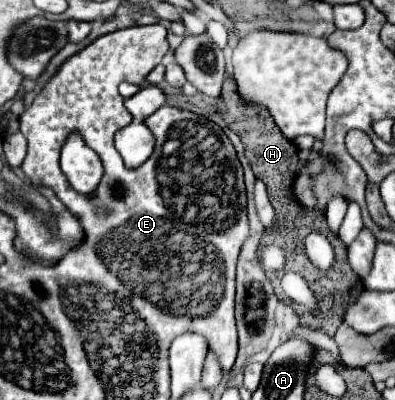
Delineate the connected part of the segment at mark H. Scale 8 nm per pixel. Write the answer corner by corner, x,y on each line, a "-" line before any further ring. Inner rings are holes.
225,79
225,85
223,85
223,105
221,105
221,113
227,121
227,125
241,137
243,145
245,145
245,155
253,167
253,173
257,179
261,179
265,185
267,185
267,191
269,191
269,199
273,203
273,209
275,209
275,225
271,229
265,231
265,237
261,241
261,247
263,245
277,245
283,249
285,253
285,267
281,271
271,271
269,277
275,281
275,291
277,291
277,279
285,273
285,271
293,271
293,273
301,273
303,279
309,283
309,287
315,291
323,311
319,311
319,315
311,315
309,311
305,311
305,307
301,305
293,305
293,309
297,311
297,315
301,317
301,323
303,327
311,327
311,329
321,329
325,331
329,337
335,335
337,327
339,327
339,321
343,319
343,307
337,305
333,301
333,295
329,295
329,287
339,287
339,291
343,293
343,287
349,287
349,263
347,263
347,249
345,245
339,241
339,237
333,235
333,249
335,249
335,265
329,267
329,271
319,271
311,261
309,257
305,255
305,247
303,247
303,241
305,237
311,232
318,232
325,236
328,236
330,231
327,225
325,215
323,213
313,213
305,207
301,207
295,197
293,197
293,179
297,175
297,171
301,169
301,159
297,157
297,147
293,141
289,141
275,125
275,121
271,119
271,115
261,109
261,107
251,107
251,105
245,105
235,89
235,83
231,79

